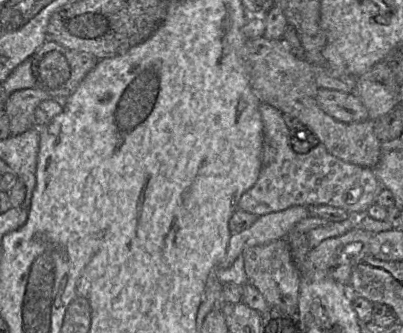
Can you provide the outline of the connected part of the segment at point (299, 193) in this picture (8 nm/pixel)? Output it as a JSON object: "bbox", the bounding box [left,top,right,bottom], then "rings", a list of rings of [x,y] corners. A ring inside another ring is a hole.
{"bbox":[239,102,382,216],"rings":[[[263,102],[259,111],[263,122],[262,168],[256,183],[241,195],[239,209],[262,216],[294,205],[329,205],[350,214],[366,214],[382,187],[373,168],[346,163],[331,155],[320,142],[309,152],[298,154],[290,146],[290,129],[282,113]]]}

